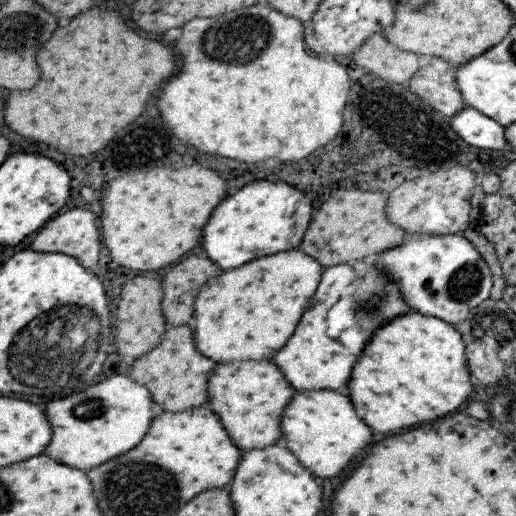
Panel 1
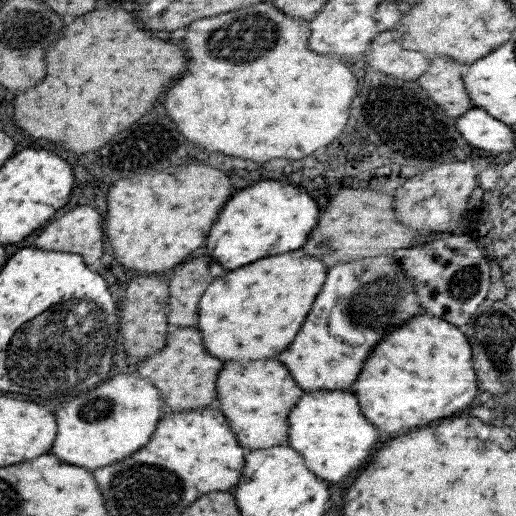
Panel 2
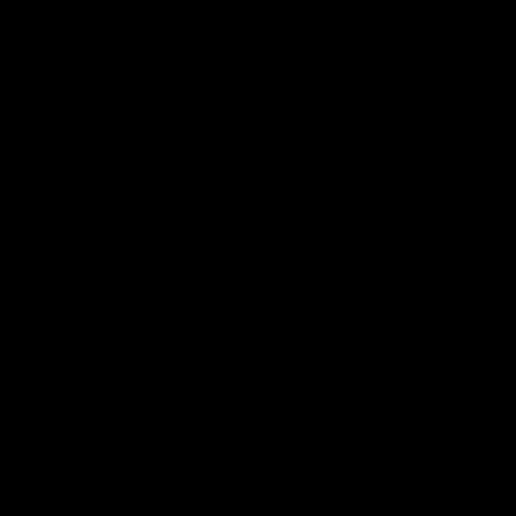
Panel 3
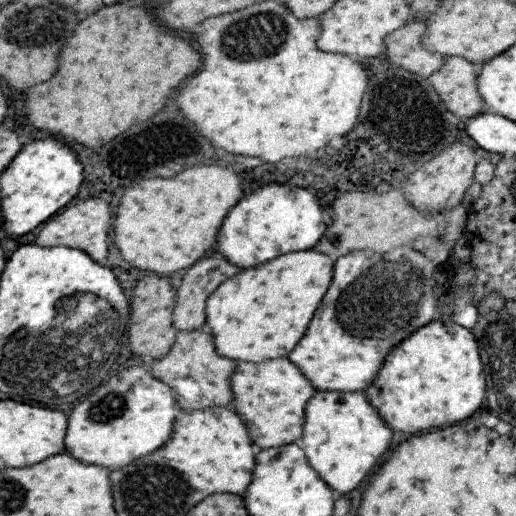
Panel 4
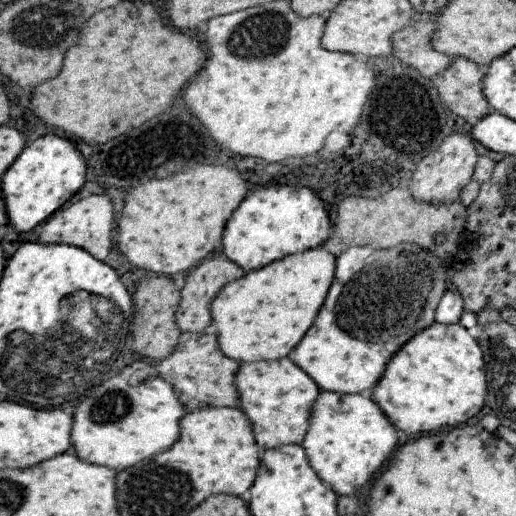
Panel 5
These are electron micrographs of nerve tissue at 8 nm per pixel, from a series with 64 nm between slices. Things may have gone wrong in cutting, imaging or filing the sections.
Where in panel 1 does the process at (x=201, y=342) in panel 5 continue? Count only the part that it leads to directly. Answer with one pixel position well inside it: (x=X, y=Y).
(x=175, y=373)

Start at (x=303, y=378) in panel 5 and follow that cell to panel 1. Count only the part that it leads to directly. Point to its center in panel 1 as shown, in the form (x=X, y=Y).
(x=248, y=398)

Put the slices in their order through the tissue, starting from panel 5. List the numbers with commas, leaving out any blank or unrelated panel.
5, 4, 2, 1

